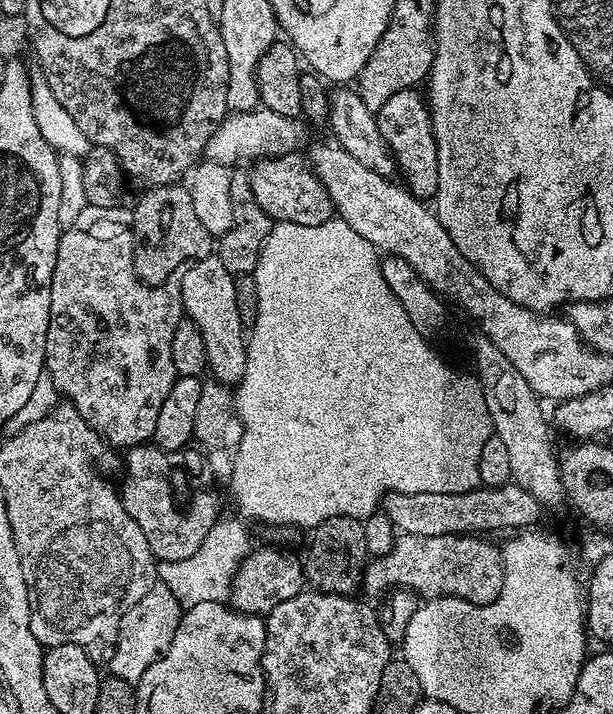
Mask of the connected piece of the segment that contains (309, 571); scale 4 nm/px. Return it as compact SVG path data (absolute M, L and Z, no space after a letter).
M332 517L311 529L312 541L308 544L308 557L303 558L302 565L305 581L315 591L346 596L355 593L356 587L361 587L370 556L364 526L364 520L355 520L354 517Z

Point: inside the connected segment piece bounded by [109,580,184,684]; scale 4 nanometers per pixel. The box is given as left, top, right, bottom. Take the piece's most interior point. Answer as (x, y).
(145, 632)

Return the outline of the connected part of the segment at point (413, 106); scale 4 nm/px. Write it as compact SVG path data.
M416 88L398 90L374 115L395 167L404 175L404 187L419 200L427 201L435 197L438 190L438 150L425 97L418 93Z

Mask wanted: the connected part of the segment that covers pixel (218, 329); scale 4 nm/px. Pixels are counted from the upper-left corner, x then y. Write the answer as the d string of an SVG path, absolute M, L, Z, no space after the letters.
M213 254L191 263L183 271L180 281L185 315L202 331L203 341L206 342L211 377L225 386L239 385L245 374L248 352L246 328L238 315L235 301L234 274L226 270L219 255Z

